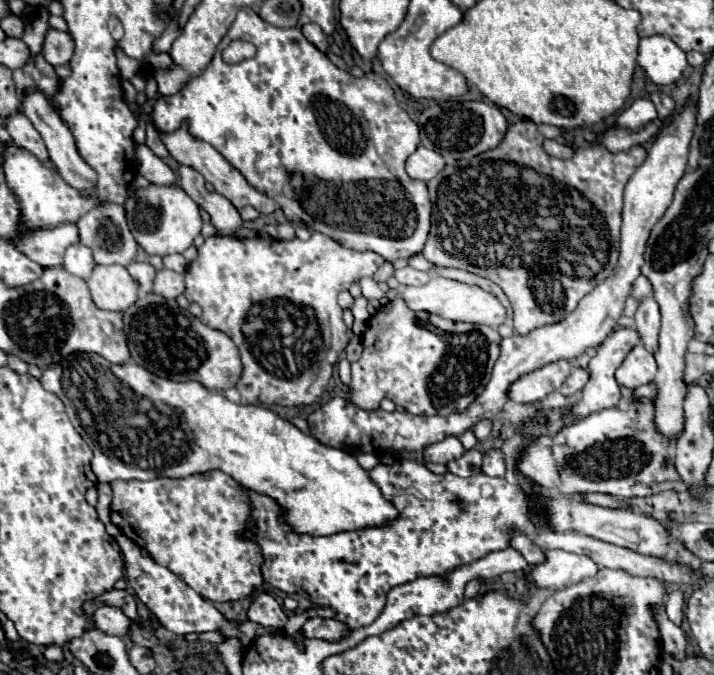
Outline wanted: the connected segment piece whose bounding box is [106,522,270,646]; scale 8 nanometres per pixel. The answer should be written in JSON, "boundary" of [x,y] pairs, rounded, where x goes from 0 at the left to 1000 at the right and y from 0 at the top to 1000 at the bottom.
{"boundary":[[[148,773],[154,791],[162,797],[171,821],[176,824],[174,827],[174,836],[176,836],[176,859],[182,862],[182,868],[188,871],[190,883],[196,892],[202,892],[207,898],[207,904],[224,919],[224,924],[230,930],[235,930],[238,936],[244,939],[266,939],[266,936],[291,936],[291,933],[305,933],[311,936],[314,942],[328,942],[328,945],[336,945],[342,957],[353,954],[353,948],[370,936],[375,936],[378,930],[364,930],[364,924],[353,924],[350,919],[339,921],[336,927],[328,927],[322,924],[303,901],[297,892],[286,889],[277,877],[272,877],[263,865],[258,865],[246,850],[241,850],[235,841],[218,836],[210,824],[199,824],[196,821],[196,812],[182,800],[176,797],[174,791],[168,791],[154,773]]]}

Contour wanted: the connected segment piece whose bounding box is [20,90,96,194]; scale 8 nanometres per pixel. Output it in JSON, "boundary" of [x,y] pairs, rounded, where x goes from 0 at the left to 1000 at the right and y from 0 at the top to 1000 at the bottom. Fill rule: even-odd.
{"boundary":[[[42,133],[39,139],[34,139],[34,142],[28,145],[28,151],[31,151],[31,166],[42,175],[42,181],[48,184],[48,190],[56,196],[56,201],[59,201],[64,219],[67,219],[70,237],[76,240],[76,246],[78,246],[78,252],[84,255],[84,261],[87,261],[95,273],[101,273],[104,279],[109,279],[109,281],[115,281],[115,284],[120,284],[120,287],[129,284],[129,279],[132,279],[132,273],[134,273],[134,255],[112,234],[112,228],[109,228],[109,222],[106,222],[106,213],[104,213],[101,196],[98,196],[95,187],[87,181],[84,169],[81,169],[78,160],[70,154],[70,148],[67,148],[56,133]]]}

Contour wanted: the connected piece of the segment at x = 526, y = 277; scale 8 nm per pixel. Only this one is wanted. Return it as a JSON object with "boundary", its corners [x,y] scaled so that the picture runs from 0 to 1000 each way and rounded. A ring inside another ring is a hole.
{"boundary":[[[731,178],[723,181],[711,190],[711,201],[706,204],[706,213],[700,213],[700,219],[683,222],[672,231],[664,231],[661,237],[655,237],[653,246],[639,246],[639,249],[625,249],[619,252],[611,264],[605,264],[599,270],[599,281],[602,281],[602,296],[605,296],[605,341],[599,350],[599,359],[591,370],[591,376],[608,388],[611,394],[630,394],[630,397],[644,397],[644,400],[655,400],[661,406],[678,409],[683,415],[689,415],[692,421],[697,421],[717,456],[720,456],[720,471],[717,471],[717,483],[725,495],[739,495],[745,486],[756,486],[762,480],[776,480],[784,477],[793,465],[798,465],[807,450],[824,436],[829,433],[843,415],[852,412],[852,406],[860,400],[863,388],[866,388],[866,367],[868,367],[868,320],[871,320],[871,284],[874,276],[880,270],[880,264],[891,255],[891,249],[905,237],[905,222],[899,216],[882,219],[880,225],[866,225],[857,228],[852,225],[840,210],[838,213],[826,213],[818,219],[810,219],[804,225],[804,231],[798,237],[784,237],[776,234],[770,228],[765,228],[759,222],[759,207],[762,201],[754,196],[751,184],[745,178]]]}

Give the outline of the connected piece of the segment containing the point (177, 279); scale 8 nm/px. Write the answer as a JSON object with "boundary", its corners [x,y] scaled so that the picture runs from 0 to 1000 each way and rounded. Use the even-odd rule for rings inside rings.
{"boundary":[[[224,400],[216,412],[216,433],[230,441],[246,441],[258,433],[258,409],[241,400]]]}

